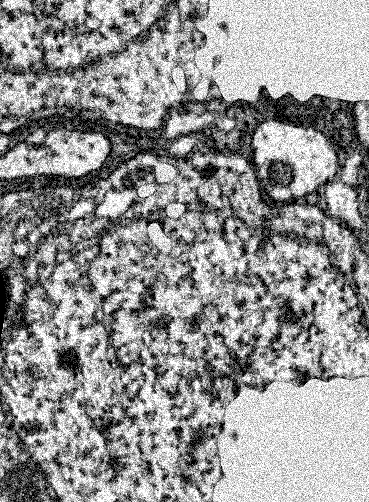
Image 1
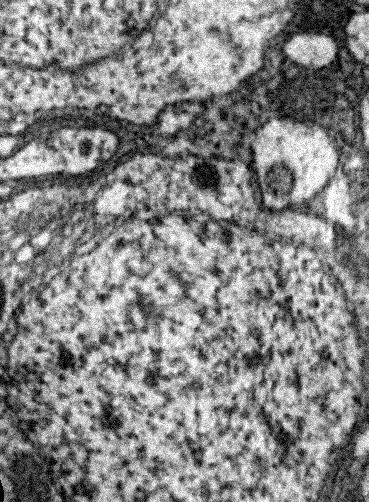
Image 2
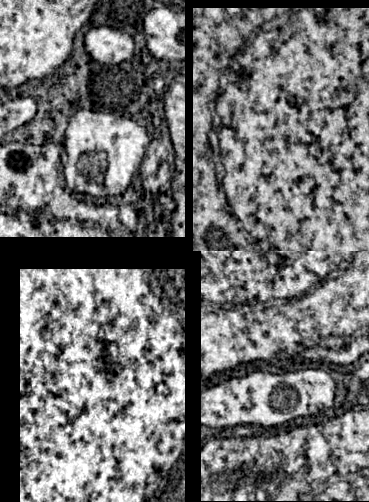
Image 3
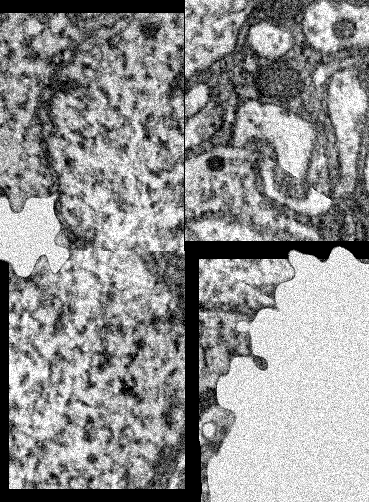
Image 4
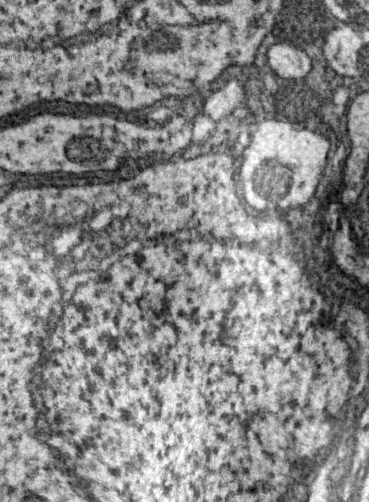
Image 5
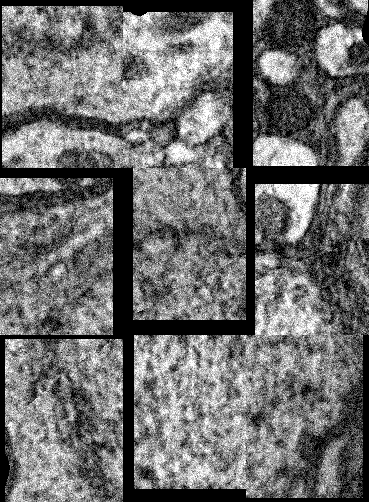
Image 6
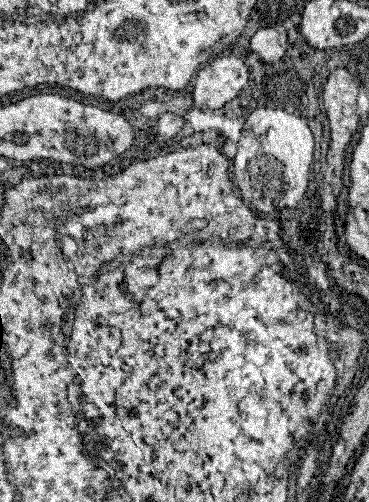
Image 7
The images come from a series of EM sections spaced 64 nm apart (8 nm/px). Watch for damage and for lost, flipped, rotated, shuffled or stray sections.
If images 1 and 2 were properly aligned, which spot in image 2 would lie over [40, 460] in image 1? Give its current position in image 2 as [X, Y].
[44, 456]

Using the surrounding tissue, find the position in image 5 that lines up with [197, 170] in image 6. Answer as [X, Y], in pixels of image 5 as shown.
[200, 170]

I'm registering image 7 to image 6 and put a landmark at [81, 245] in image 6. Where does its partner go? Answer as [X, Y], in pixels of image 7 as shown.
[90, 223]

